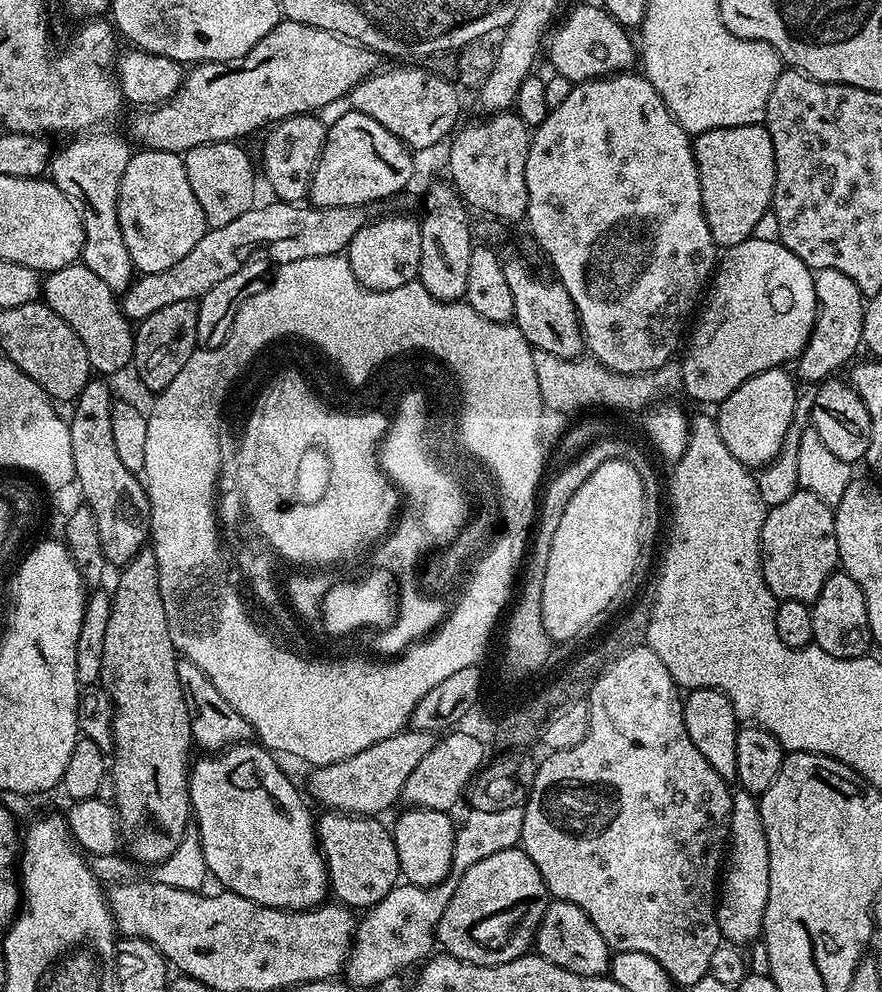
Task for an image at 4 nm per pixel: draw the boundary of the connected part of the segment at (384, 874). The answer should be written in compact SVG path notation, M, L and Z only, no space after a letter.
M328 810L323 814L325 816L315 821L314 827L320 853L328 865L331 895L353 910L373 908L402 880L398 850L389 825L379 824L379 819L370 816L354 816L347 812Z

